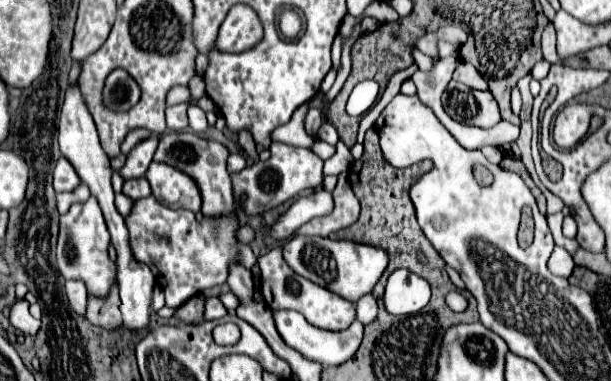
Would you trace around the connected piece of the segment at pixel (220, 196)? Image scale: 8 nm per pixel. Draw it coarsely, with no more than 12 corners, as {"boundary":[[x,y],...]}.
{"boundary":[[167,129],[153,161],[197,183],[203,215],[235,209],[229,151]]}

